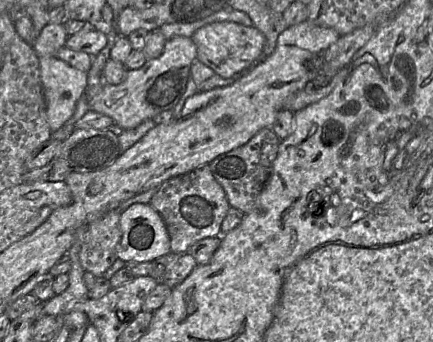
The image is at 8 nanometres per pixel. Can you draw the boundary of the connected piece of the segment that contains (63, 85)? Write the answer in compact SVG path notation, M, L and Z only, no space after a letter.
M41 56L39 63L47 121L54 133L73 116L78 100L84 95L88 75L56 56Z

